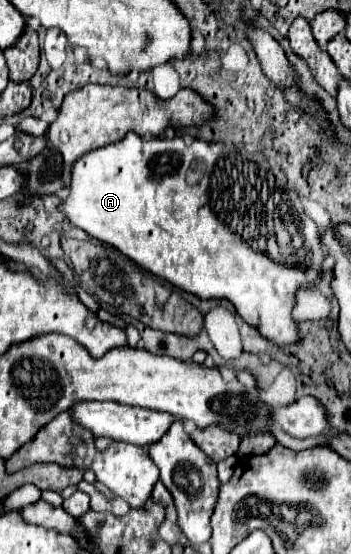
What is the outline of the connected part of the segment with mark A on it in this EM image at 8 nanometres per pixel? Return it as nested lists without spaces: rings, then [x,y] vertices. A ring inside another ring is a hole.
[[[128,133],[122,141],[112,143],[108,147],[102,149],[94,149],[90,153],[86,153],[82,159],[78,159],[78,163],[74,165],[72,171],[72,185],[70,185],[70,197],[62,201],[62,211],[68,215],[68,219],[84,229],[90,237],[100,239],[102,243],[108,243],[112,247],[116,247],[120,253],[124,253],[126,257],[130,257],[134,263],[138,263],[142,269],[150,271],[152,275],[172,283],[174,287],[196,295],[198,299],[226,299],[234,305],[236,313],[250,323],[250,327],[256,327],[258,333],[262,333],[262,337],[270,339],[272,343],[276,343],[278,347],[286,347],[286,345],[294,345],[300,341],[298,335],[298,323],[292,317],[292,309],[296,305],[296,293],[300,287],[308,287],[314,285],[320,275],[322,275],[322,261],[326,259],[326,249],[322,247],[320,241],[320,227],[304,213],[302,203],[298,199],[298,193],[294,189],[288,187],[286,175],[282,173],[282,169],[276,163],[270,163],[270,159],[266,155],[256,155],[256,153],[248,153],[244,147],[236,147],[232,143],[222,143],[222,141],[214,141],[218,145],[214,145],[216,149],[206,149],[204,141],[192,141],[190,145],[186,145],[184,137],[174,137],[174,139],[142,139],[134,133]],[[192,167],[192,171],[196,171],[196,179],[192,181],[192,185],[188,185],[186,181],[186,171]],[[274,223],[286,223],[286,237],[290,237],[290,245],[286,245],[286,257],[278,253],[278,243],[276,243],[276,229]]]

